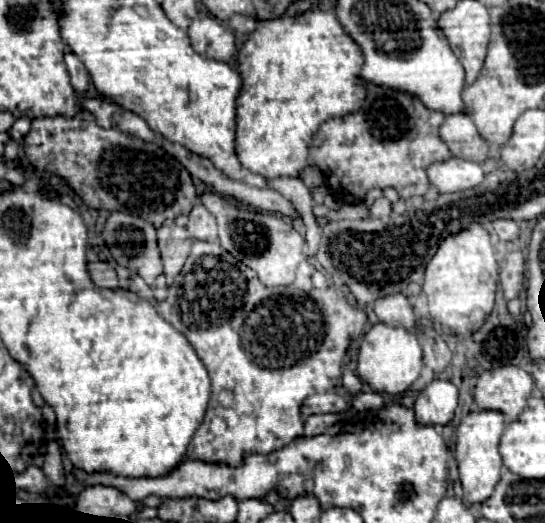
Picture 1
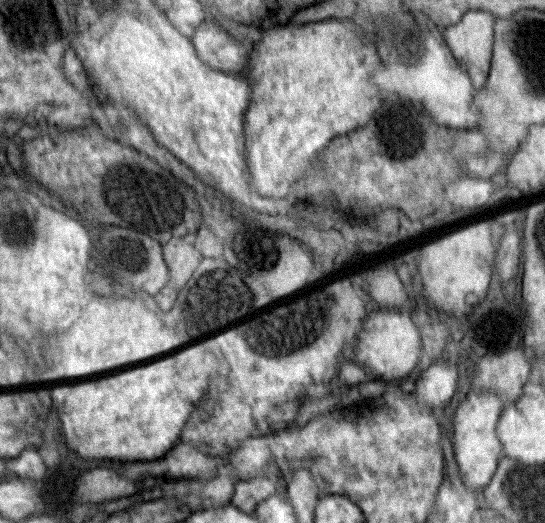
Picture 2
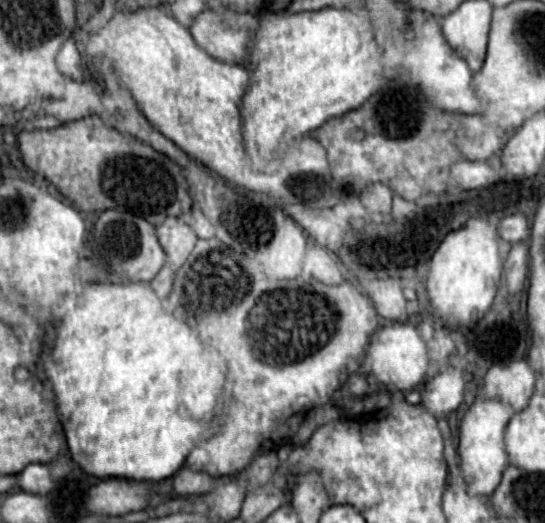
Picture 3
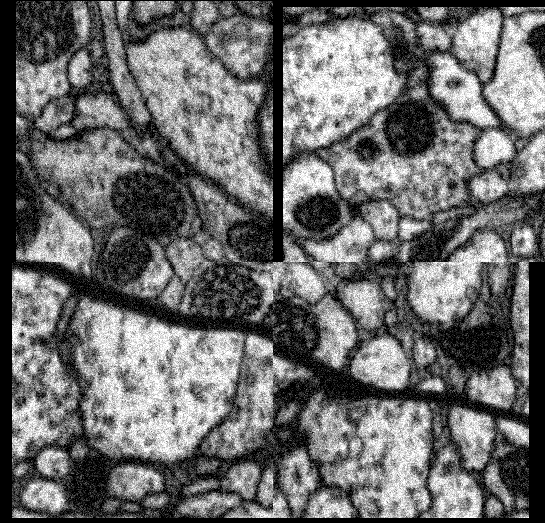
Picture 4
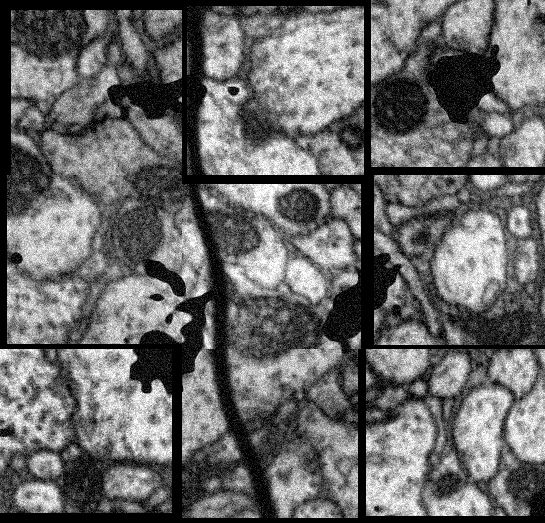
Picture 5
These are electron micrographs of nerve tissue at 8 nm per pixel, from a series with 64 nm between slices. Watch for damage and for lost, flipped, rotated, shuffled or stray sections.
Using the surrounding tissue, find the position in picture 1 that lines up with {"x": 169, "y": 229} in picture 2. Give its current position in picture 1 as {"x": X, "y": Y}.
{"x": 163, "y": 210}

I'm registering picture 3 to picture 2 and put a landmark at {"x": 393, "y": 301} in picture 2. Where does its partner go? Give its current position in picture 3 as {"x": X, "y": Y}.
{"x": 398, "y": 316}

